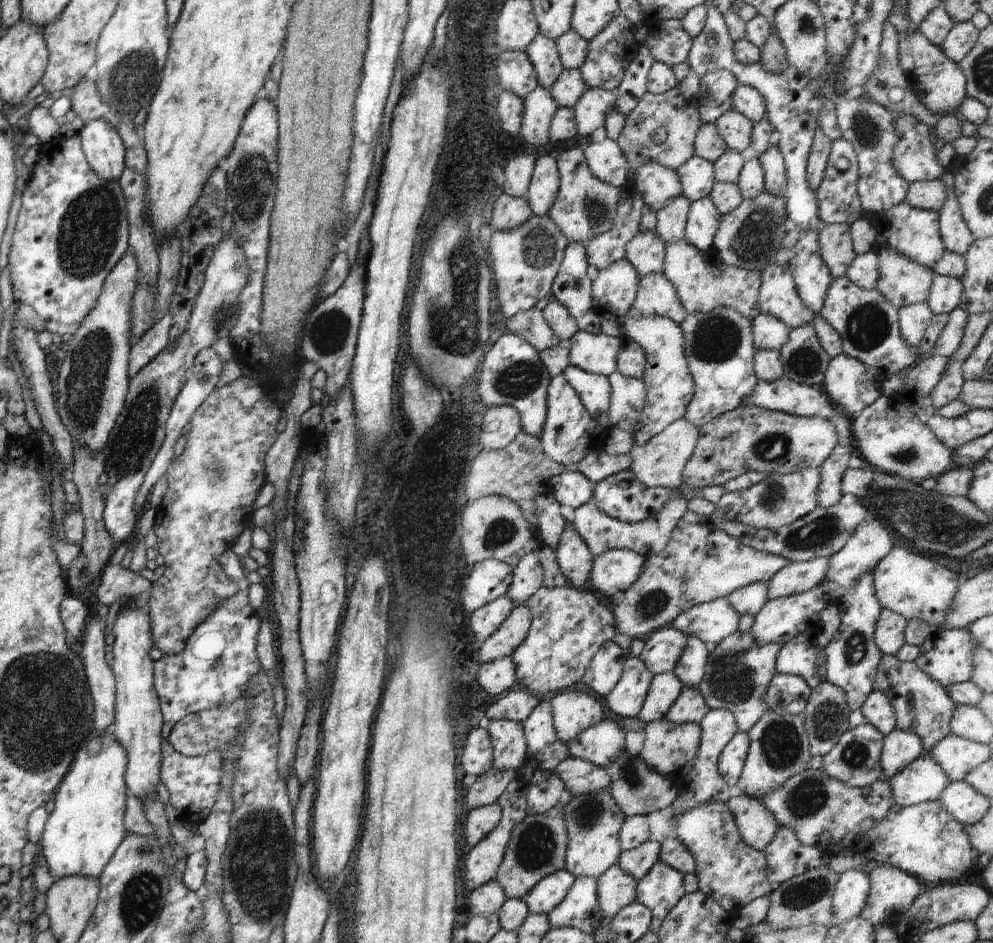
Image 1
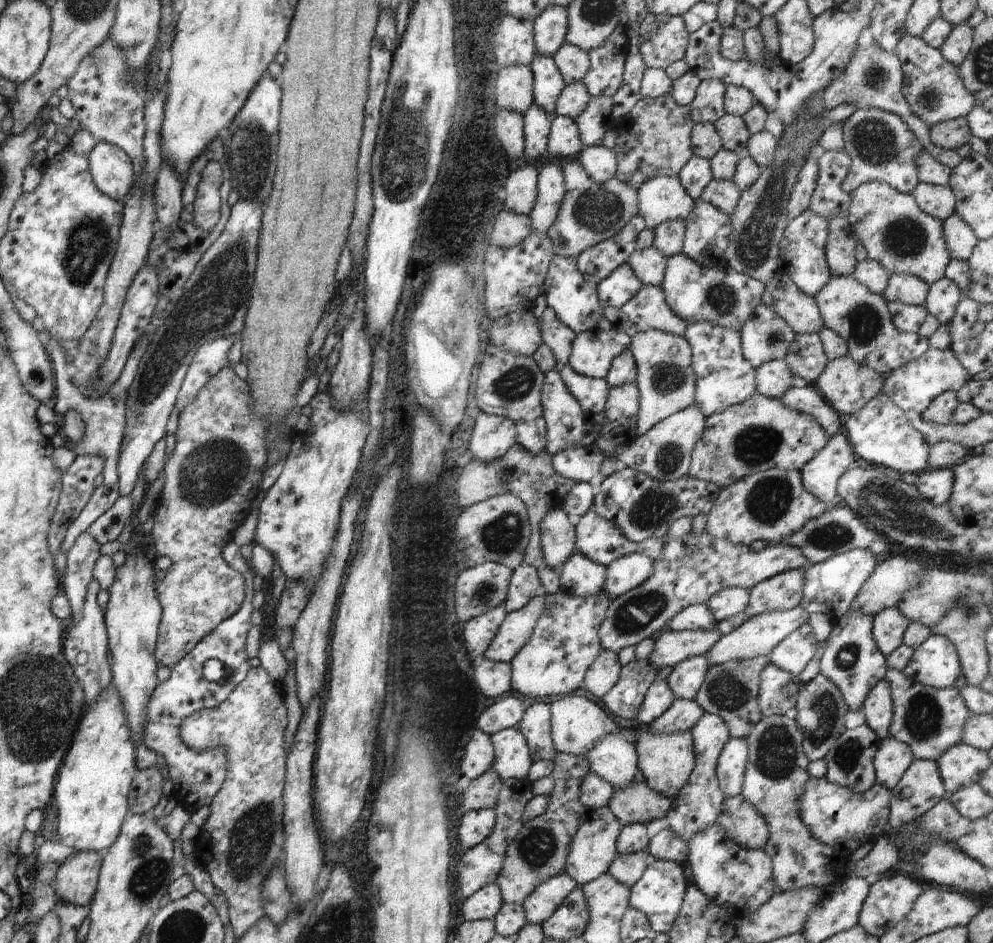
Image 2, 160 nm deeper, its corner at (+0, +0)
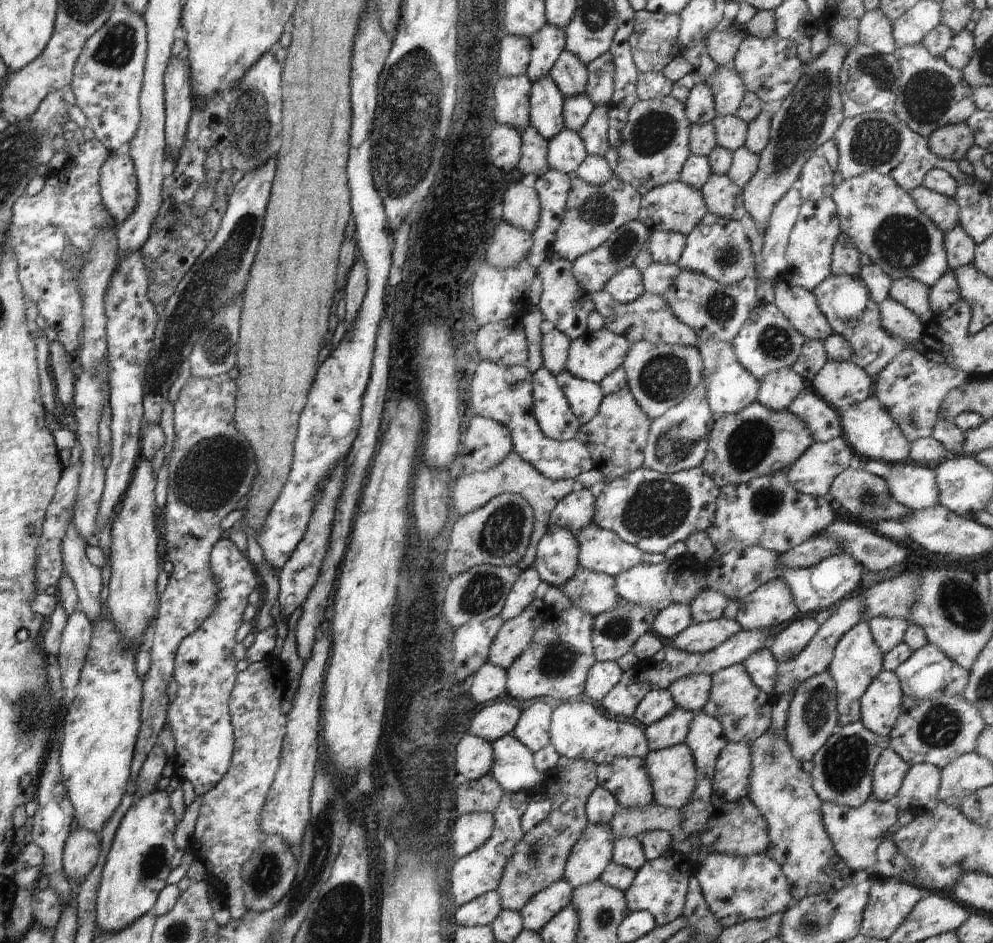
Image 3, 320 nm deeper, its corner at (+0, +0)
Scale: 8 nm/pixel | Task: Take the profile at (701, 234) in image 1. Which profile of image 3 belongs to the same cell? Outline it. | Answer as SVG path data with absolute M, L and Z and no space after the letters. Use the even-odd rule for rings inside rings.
M707 212L694 230L686 237L685 247L677 265L685 271L702 273L721 285L733 285L748 278L755 272L756 256L752 253L749 234L744 232L740 221L726 220L714 213Z

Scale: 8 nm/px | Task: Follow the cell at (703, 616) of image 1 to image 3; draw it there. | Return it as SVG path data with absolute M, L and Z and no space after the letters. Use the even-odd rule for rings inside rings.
M670 605L655 614L651 631L667 642L692 625L689 605Z

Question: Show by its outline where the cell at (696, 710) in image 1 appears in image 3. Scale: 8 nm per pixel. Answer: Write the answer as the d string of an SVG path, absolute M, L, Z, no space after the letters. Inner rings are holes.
M674 707L662 720L648 725L644 734L648 741L649 752L684 743L688 727L697 714Z

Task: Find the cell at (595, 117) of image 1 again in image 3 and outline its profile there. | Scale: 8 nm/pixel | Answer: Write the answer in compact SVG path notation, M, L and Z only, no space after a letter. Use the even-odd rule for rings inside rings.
M598 105L588 117L585 127L580 130L579 135L589 155L604 157L609 149L607 139L607 105Z

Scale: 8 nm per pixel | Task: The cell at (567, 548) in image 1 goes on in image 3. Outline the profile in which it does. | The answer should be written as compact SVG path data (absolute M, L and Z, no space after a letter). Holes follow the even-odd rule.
M578 567L574 576L561 586L561 591L572 604L590 617L597 617L615 609L622 598L614 588L615 578Z

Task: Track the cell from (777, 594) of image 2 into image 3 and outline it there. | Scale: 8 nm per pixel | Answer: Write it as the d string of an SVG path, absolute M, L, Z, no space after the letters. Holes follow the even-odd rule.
M776 579L759 586L753 593L745 596L742 600L737 600L735 619L744 631L753 631L754 629L771 630L773 626L784 624L786 620L794 618L798 612L791 590L784 581Z

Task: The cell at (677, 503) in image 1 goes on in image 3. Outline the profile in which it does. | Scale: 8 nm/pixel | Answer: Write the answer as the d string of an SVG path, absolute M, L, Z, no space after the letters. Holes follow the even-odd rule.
M599 526L583 528L576 536L579 544L579 567L595 573L618 576L637 564L658 564L664 561L663 553L645 553L630 543L625 543L615 532Z

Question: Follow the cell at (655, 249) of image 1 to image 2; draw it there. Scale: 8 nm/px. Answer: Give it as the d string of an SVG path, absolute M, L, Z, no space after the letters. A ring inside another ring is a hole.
M653 246L635 250L629 256L629 265L644 285L660 287L665 277L667 258Z

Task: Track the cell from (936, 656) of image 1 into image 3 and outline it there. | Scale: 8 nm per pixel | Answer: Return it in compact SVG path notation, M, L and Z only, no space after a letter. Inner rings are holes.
M930 643L913 651L912 656L893 670L893 673L898 677L903 694L915 699L928 699L935 695L961 695L969 677L969 672L965 668Z

